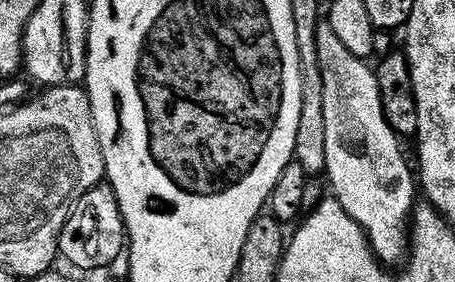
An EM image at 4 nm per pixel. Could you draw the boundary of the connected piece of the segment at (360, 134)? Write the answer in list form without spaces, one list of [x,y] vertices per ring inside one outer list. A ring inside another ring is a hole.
[[[321,22],[316,27],[317,58],[321,68],[321,82],[325,88],[325,177],[331,183],[330,195],[335,198],[349,218],[362,226],[371,249],[384,265],[391,266],[405,254],[405,229],[412,215],[417,197],[417,180],[413,168],[407,165],[399,149],[400,137],[389,126],[381,106],[381,94],[377,86],[375,69],[366,59],[349,54],[349,50],[337,38],[327,32],[329,25]]]

